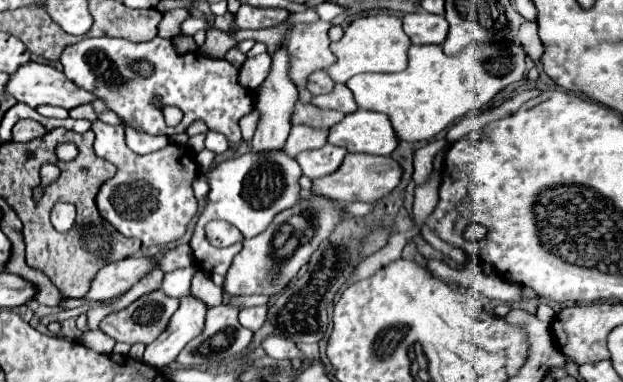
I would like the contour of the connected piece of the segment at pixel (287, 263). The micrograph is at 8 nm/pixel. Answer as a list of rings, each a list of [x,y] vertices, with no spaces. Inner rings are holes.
[[[313,197],[313,201],[297,203],[295,207],[281,211],[263,233],[243,241],[241,253],[233,259],[225,275],[223,291],[227,295],[269,295],[269,297],[281,293],[285,285],[297,275],[297,271],[309,261],[317,245],[325,237],[329,237],[333,225],[341,221],[341,213],[335,211],[335,205],[337,203],[325,197]]]

